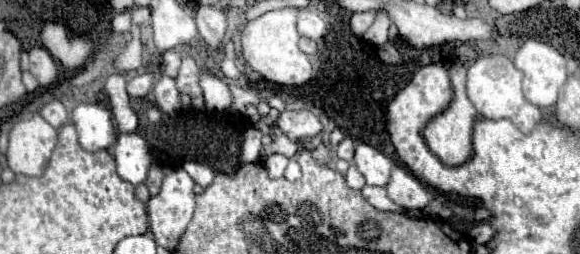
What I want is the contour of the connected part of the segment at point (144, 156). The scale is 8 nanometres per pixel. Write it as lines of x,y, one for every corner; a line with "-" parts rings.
119,134
113,156
117,162
117,174
123,180
135,186
147,180
147,172
151,168
151,154
147,142
139,134

